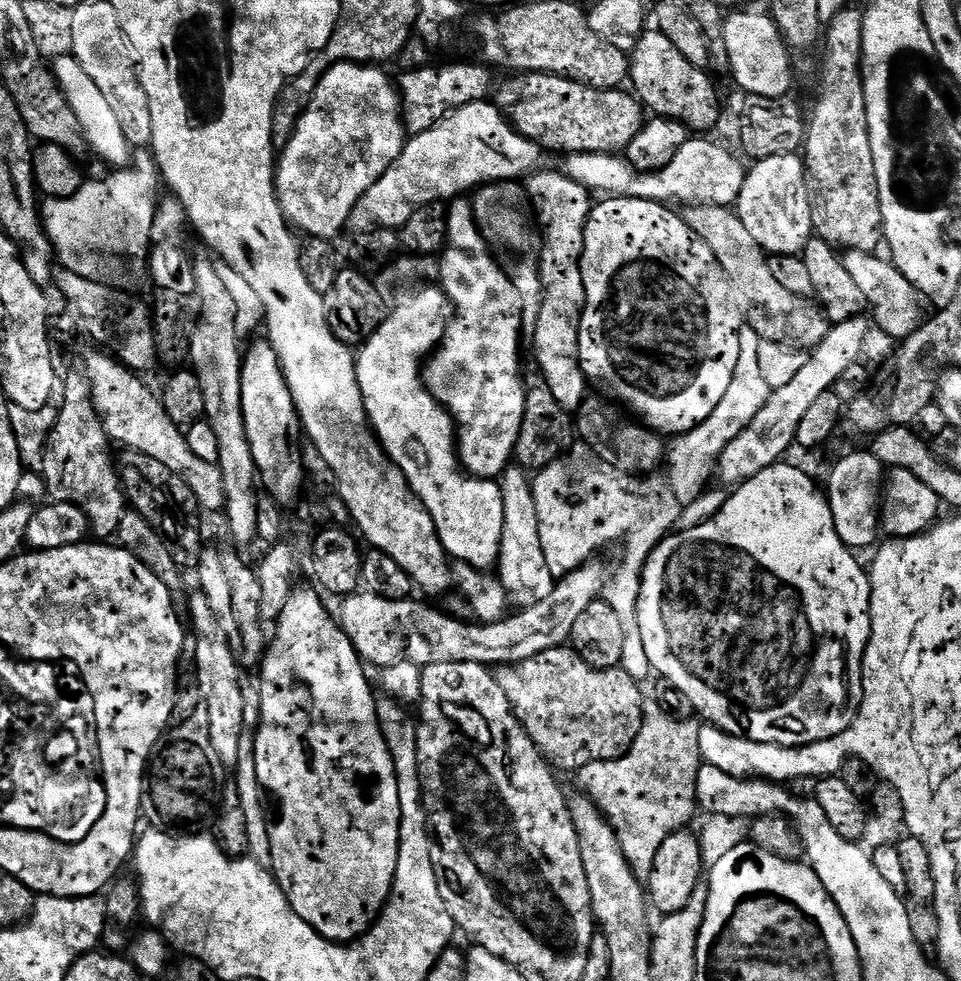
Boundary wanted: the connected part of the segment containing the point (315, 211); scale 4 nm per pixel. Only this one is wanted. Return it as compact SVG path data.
M336 64L331 70L324 73L324 77L318 82L316 92L312 96L312 101L308 103L304 113L300 115L300 121L296 123L296 129L292 131L292 136L288 139L288 143L283 145L282 151L279 153L278 163L276 165L276 196L280 199L280 209L284 211L284 218L288 221L293 229L301 228L304 232L309 232L309 237L322 240L325 242L335 241L335 236L340 231L348 228L348 219L354 210L356 203L366 194L366 190L370 190L370 186L374 186L374 182L378 182L378 178L382 178L382 174L386 174L386 170L390 170L390 166L400 157L404 145L406 143L406 129L404 127L404 106L400 99L400 93L394 80L384 73L385 69L380 66L370 64Z

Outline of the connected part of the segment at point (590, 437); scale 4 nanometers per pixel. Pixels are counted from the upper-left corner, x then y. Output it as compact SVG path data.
M589 395L580 405L574 416L574 428L588 448L597 456L601 465L614 468L625 474L651 474L661 467L666 460L666 444L657 433L643 423L631 424L623 420L607 399Z

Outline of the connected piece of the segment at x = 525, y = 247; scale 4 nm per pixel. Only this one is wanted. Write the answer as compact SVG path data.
M498 180L483 185L475 196L476 200L471 201L472 213L476 215L476 224L500 267L509 274L539 273L540 257L544 255L544 241L541 229L530 211L527 187L514 180Z

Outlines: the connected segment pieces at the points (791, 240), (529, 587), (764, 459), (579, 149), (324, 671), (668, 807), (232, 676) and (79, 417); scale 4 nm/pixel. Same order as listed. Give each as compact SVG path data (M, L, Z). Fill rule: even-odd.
M796 154L775 156L755 161L751 166L753 168L747 169L740 199L734 205L736 215L742 218L742 226L746 226L754 242L758 242L758 246L773 257L792 258L803 253L814 236L812 203L808 197L808 178L803 159Z
M509 466L499 476L498 483L502 490L502 546L498 561L498 579L504 585L504 591L508 593L508 599L513 605L521 604L521 609L531 610L550 598L550 594L556 589L558 576L550 570L550 565L546 563L546 550L542 550L542 534L538 530L538 506L534 502L529 473L519 466Z
M863 316L837 324L829 331L828 337L820 343L820 347L809 355L806 366L802 366L798 378L794 378L790 386L775 389L765 408L753 418L752 424L728 444L728 449L718 464L718 480L721 480L721 485L744 484L762 470L771 468L783 457L780 455L788 447L796 444L796 431L802 418L806 418L806 410L814 406L819 396L832 392L840 376L846 372L846 368L861 359L863 339L866 338L869 329L869 319Z
M525 72L509 75L504 85L494 92L494 103L504 117L512 123L517 132L521 132L528 140L539 144L541 149L563 154L609 154L623 153L634 142L634 138L642 131L646 123L646 112L635 95L624 90L607 88L591 88L576 80L568 80L564 76L553 76L551 72Z
M297 587L293 591L292 597L286 602L286 610L282 610L282 614L278 617L278 623L280 624L276 628L276 636L271 637L268 645L268 650L264 654L264 659L258 669L258 675L260 675L260 681L258 681L258 687L260 689L260 701L262 702L262 710L260 711L260 726L256 733L256 765L258 766L258 782L261 789L269 797L272 796L276 799L276 816L274 812L274 819L270 824L270 850L272 851L272 867L271 871L276 877L276 881L280 883L280 889L286 894L286 898L290 902L290 906L294 910L294 914L298 914L298 918L302 918L302 922L306 922L315 932L322 938L334 941L335 944L346 944L349 942L355 942L368 931L376 922L377 916L379 916L381 910L384 909L385 904L388 902L389 896L392 895L392 884L396 881L396 867L398 866L398 846L400 845L400 807L398 806L398 778L396 777L396 771L394 770L394 762L390 758L390 750L386 746L386 742L382 738L382 730L378 726L378 718L376 717L376 701L377 697L372 696L372 688L368 685L368 676L366 671L366 665L360 656L356 652L356 647L350 642L350 638L344 632L344 629L340 627L339 619L335 615L332 616L324 609L324 604L320 601L321 593L319 591L311 592L308 588Z
M648 698L644 702L644 721L632 750L616 760L599 760L575 773L574 780L581 793L596 805L604 814L605 820L616 832L618 842L628 859L632 872L642 882L647 881L650 869L654 866L654 857L658 854L658 846L670 838L670 834L681 831L698 812L696 803L696 779L700 773L701 758L698 746L698 734L701 725L692 720L675 720L667 716L664 708L655 699Z
M196 590L188 600L188 612L192 615L191 635L198 642L198 684L203 711L208 717L210 742L214 742L214 750L224 763L225 769L235 769L238 762L238 745L242 743L242 702L244 701L245 681L240 681L242 664L237 653L230 646L230 638L226 638L226 630L222 630L222 622L218 622L218 614L210 608L210 602L203 592Z
M83 375L72 376L68 381L63 381L64 401L58 404L56 421L52 432L48 436L48 447L44 450L44 484L53 501L58 504L73 504L78 506L86 514L90 525L90 532L97 541L108 542L117 535L120 530L120 523L126 511L126 497L124 487L120 485L120 473L114 463L114 452L110 447L110 441L100 416L96 413L96 406L92 399L92 388Z

